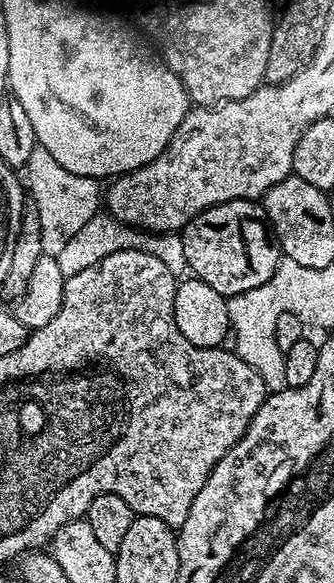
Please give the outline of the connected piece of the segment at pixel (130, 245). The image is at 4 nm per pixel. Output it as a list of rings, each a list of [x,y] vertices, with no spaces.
[[[97,220],[94,224],[84,225],[75,237],[72,237],[60,253],[55,256],[57,264],[60,265],[60,271],[66,277],[75,276],[83,269],[88,269],[89,266],[98,264],[104,257],[111,256],[112,253],[122,251],[146,251],[150,255],[154,255],[158,260],[162,261],[167,266],[168,271],[175,278],[181,278],[187,274],[189,267],[187,265],[187,257],[184,252],[184,245],[181,234],[177,232],[154,233],[147,237],[147,234],[142,231],[137,231],[135,228],[127,227],[117,220]]]

